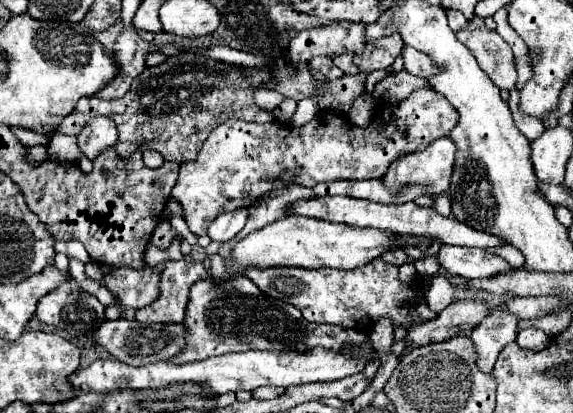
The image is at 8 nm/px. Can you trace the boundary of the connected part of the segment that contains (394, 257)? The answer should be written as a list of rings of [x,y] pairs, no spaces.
[[[402,248],[393,252],[385,252],[385,256],[381,256],[385,262],[389,264],[395,264],[395,266],[403,266],[403,264],[413,264],[413,260],[405,254]]]

